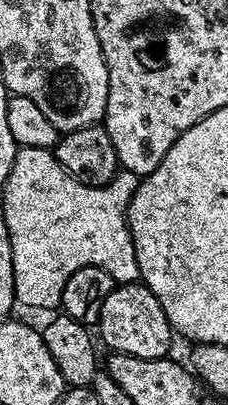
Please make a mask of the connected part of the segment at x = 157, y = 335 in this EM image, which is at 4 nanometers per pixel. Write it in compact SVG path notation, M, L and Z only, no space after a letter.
M140 281L114 285L111 296L103 302L100 330L100 341L105 341L110 351L147 360L166 357L175 339L173 325L167 320L159 300Z

